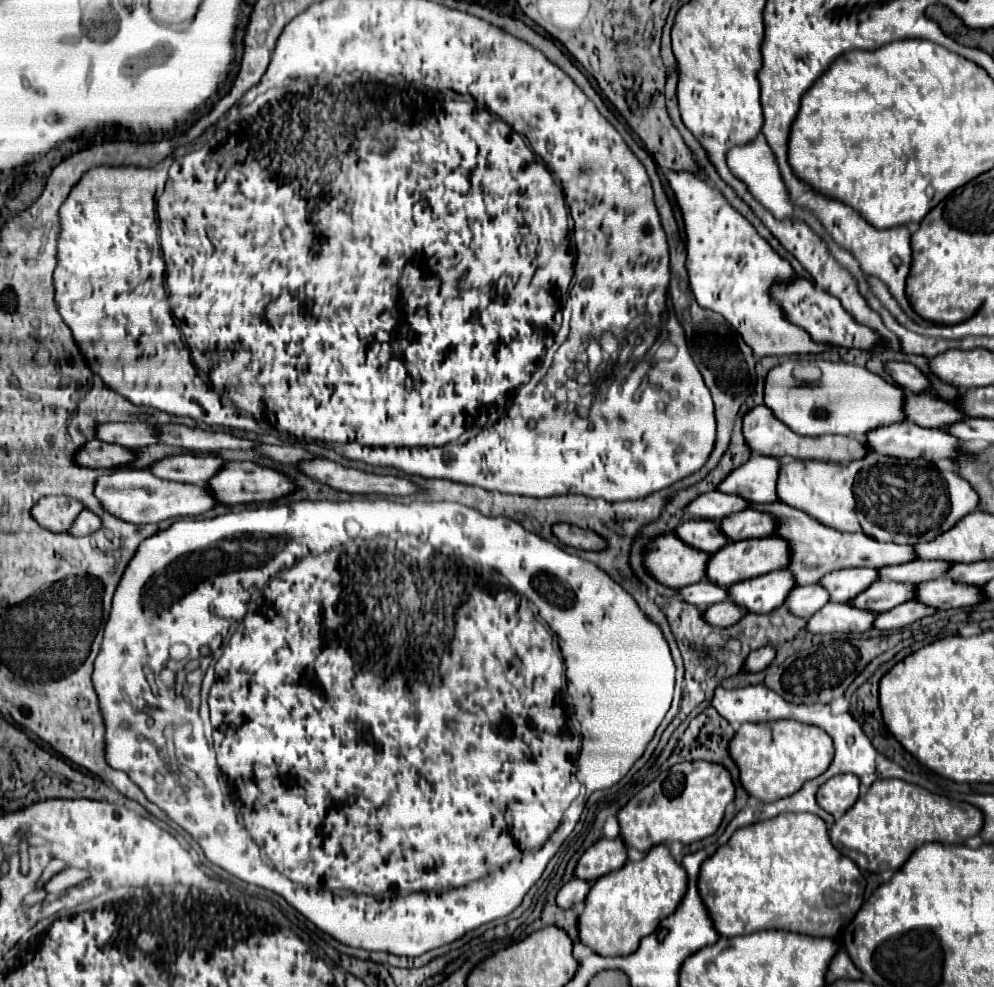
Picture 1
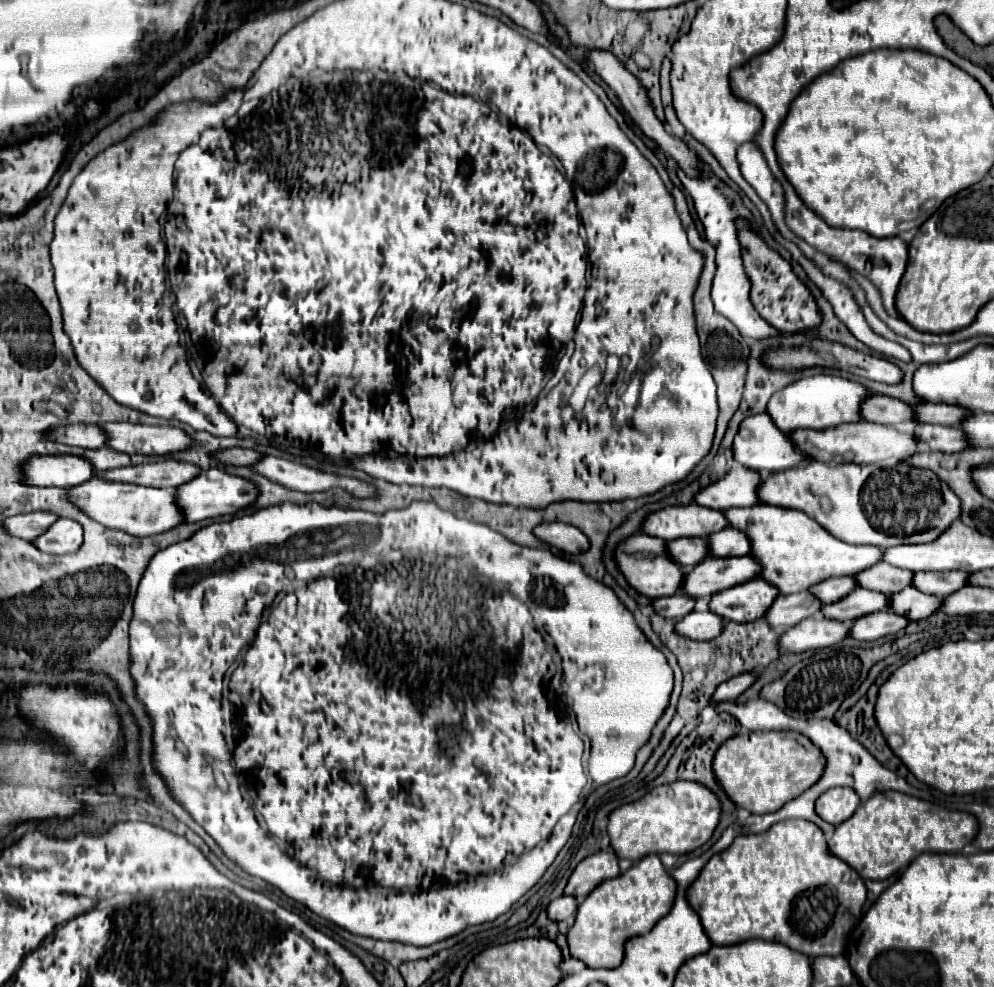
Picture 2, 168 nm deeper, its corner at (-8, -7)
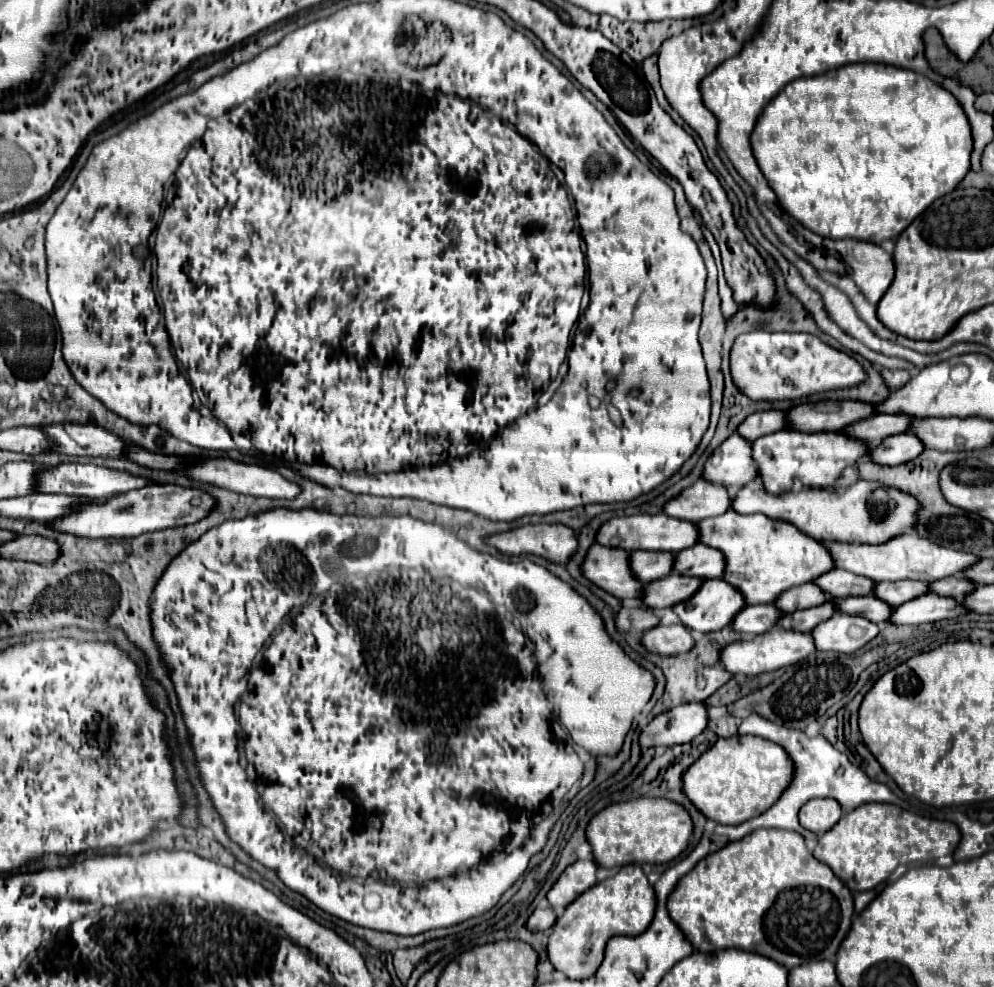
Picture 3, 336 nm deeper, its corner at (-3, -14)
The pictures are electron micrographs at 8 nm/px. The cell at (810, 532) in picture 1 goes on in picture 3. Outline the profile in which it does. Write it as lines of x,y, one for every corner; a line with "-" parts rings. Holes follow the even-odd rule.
728,509
724,515
708,517
698,523
700,543
716,547
726,555
724,581
740,589
748,605
774,603
790,587
798,587
832,571
836,563
820,541
804,535
792,523
768,519
766,515
736,515

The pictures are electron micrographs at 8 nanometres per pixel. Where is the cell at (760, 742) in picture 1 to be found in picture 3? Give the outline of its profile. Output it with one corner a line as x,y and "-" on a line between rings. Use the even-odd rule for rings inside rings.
734,735
718,739
684,773
684,793
712,821
722,825
740,825
768,811
792,783
794,763
784,749
762,737

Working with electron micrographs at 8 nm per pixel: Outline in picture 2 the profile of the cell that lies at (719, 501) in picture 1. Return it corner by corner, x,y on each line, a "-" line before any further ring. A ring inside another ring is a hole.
699,504
661,508
657,512
647,514
641,524
643,534
661,540
677,540
693,536
707,538
713,532
719,532
721,528
727,528
723,512
701,508

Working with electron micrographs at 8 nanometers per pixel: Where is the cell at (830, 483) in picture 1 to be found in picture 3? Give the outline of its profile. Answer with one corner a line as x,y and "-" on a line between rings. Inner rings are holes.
754,479
734,497
732,509
742,515
764,513
772,519
790,521
816,541
828,543
846,539
846,543
884,543
918,527
922,503
898,487
884,487
876,481
858,481
846,487
844,493
828,487
820,491
788,491
788,495
772,495
764,491
760,479

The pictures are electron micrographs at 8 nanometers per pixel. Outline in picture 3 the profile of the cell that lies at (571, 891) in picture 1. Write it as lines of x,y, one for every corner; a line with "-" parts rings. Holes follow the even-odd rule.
548,907
548,909
536,909
536,911
530,915
526,927
528,927
530,931
540,931
540,933
544,933
544,931
548,931
548,929
554,927
556,919
558,919
558,917
556,917
556,913
554,913
550,907

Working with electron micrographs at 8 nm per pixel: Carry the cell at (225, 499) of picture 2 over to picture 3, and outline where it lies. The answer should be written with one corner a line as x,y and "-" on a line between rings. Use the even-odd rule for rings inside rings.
148,485
144,489
116,495
108,499
104,505
82,507
76,515
54,519
50,525
56,531
72,533
78,537
136,537
150,531
162,531
162,529
198,523
206,515
210,515
214,507
216,507
216,499
202,489
180,487
180,485
152,485
152,487
-
194,497
200,499
198,505
192,505

